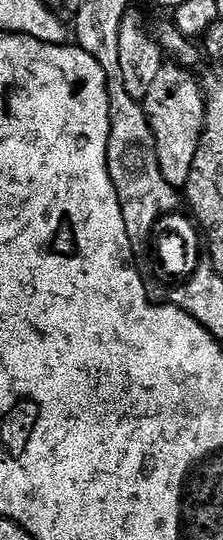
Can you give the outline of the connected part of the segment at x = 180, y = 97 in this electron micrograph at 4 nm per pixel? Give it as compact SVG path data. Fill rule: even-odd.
M164 64L142 101L150 128L156 137L156 155L166 184L182 188L190 178L194 156L204 131L204 91L201 83L188 70Z

